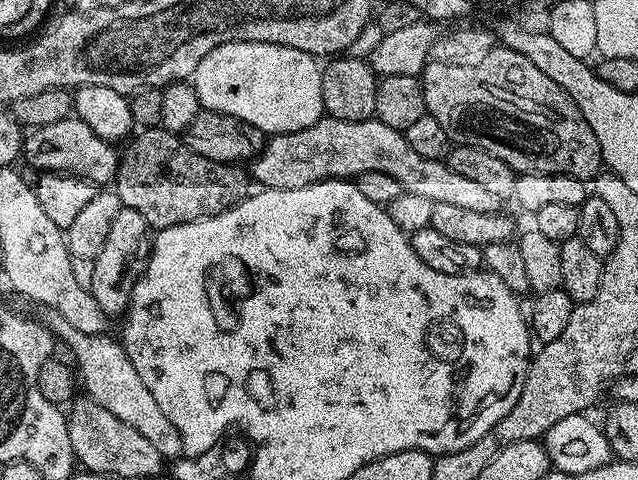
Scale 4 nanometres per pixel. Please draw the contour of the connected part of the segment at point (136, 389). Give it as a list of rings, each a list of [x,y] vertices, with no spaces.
[[[52,317],[48,324],[55,338],[72,351],[81,388],[82,385],[86,388],[83,389],[85,396],[100,403],[104,411],[112,411],[112,415],[116,415],[120,423],[128,423],[128,427],[140,431],[140,435],[144,435],[144,439],[148,439],[148,443],[152,443],[152,447],[156,447],[156,451],[160,451],[164,459],[181,458],[183,451],[180,431],[176,431],[172,419],[168,419],[168,415],[160,411],[160,403],[156,403],[156,398],[152,396],[152,391],[148,391],[144,379],[140,379],[136,367],[132,367],[132,359],[128,359],[122,349],[121,340],[114,338],[113,341],[102,333],[85,333],[64,317]]]

